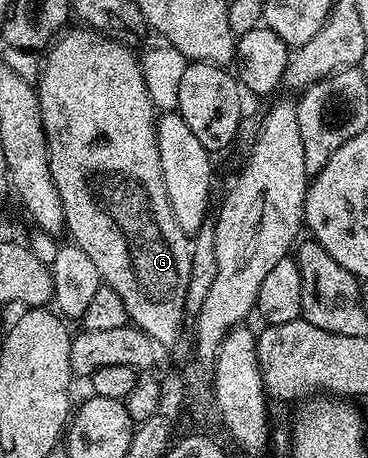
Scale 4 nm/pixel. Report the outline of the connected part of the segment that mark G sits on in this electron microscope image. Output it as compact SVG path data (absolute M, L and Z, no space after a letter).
M94 28L71 29L64 29L51 43L37 79L49 168L65 208L65 230L68 235L71 233L70 241L93 260L105 285L121 296L128 319L144 330L152 342L160 347L171 346L183 334L192 243L189 235L181 232L165 192L155 135L157 111L145 84L143 64L137 54L135 58L132 47Z

